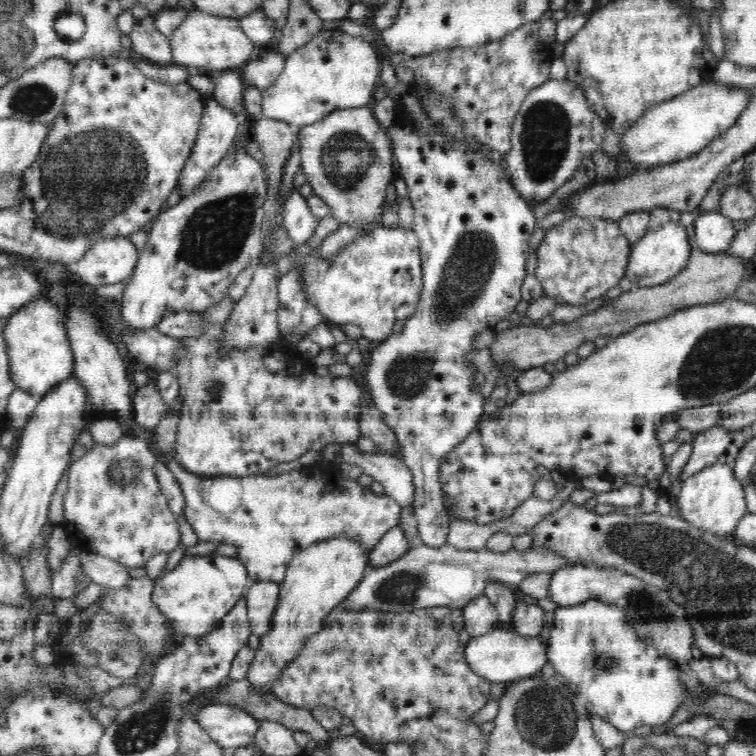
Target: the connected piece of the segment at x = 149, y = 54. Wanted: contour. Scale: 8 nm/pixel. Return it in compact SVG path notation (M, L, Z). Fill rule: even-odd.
M153 17L138 19L129 32L132 48L140 57L158 65L172 65L172 48L169 37L164 36L156 27Z

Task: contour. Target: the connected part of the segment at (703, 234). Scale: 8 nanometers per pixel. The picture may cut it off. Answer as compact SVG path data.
M695 211L691 232L696 237L696 248L709 253L722 253L737 233L732 221L720 211Z

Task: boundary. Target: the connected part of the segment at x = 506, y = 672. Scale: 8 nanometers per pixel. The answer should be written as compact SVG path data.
M500 625L493 627L486 634L471 637L465 644L464 657L475 674L490 683L505 683L506 685L522 678L539 676L544 665L549 662L547 645L544 645L542 637L520 636Z

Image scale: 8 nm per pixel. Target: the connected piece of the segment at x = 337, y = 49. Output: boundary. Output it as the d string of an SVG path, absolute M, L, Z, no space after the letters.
M324 28L313 36L300 50L294 50L288 56L285 68L280 77L272 86L262 91L262 117L274 118L288 122L291 126L310 126L336 112L336 110L352 110L366 106L379 86L381 60L377 56L374 46L362 36L351 36L342 28Z

